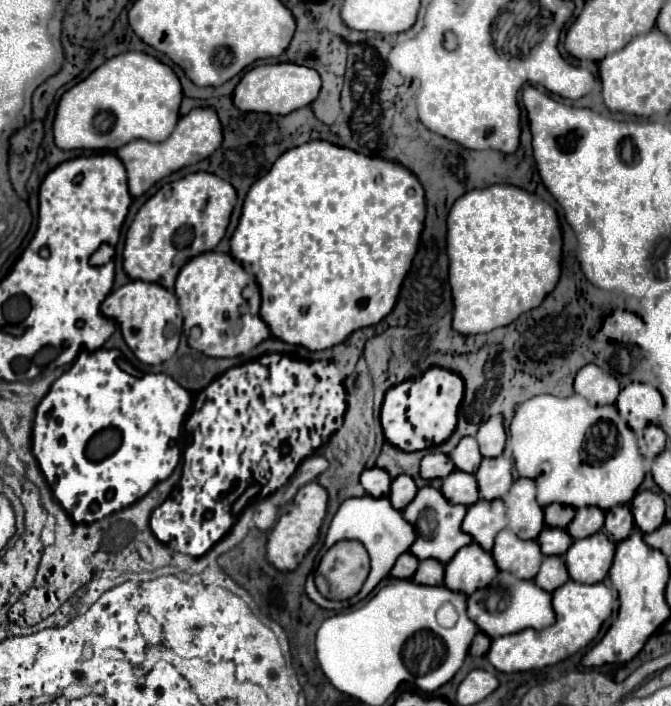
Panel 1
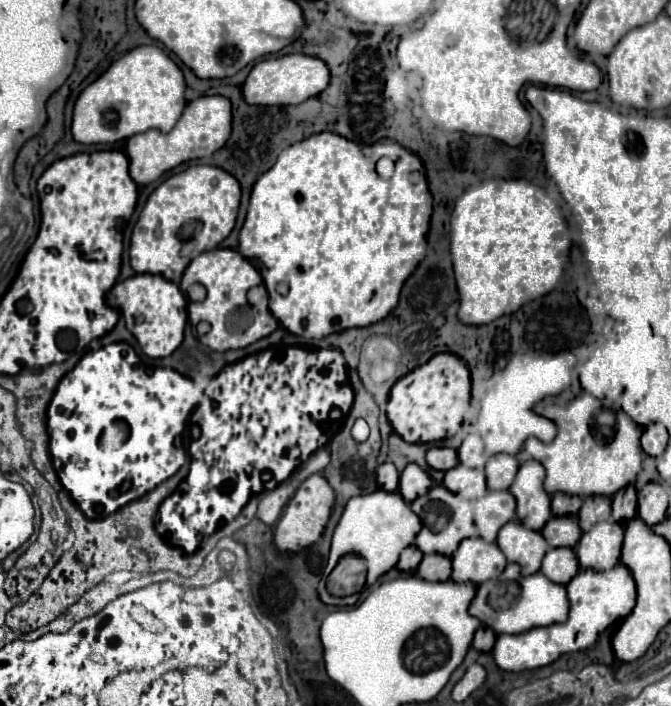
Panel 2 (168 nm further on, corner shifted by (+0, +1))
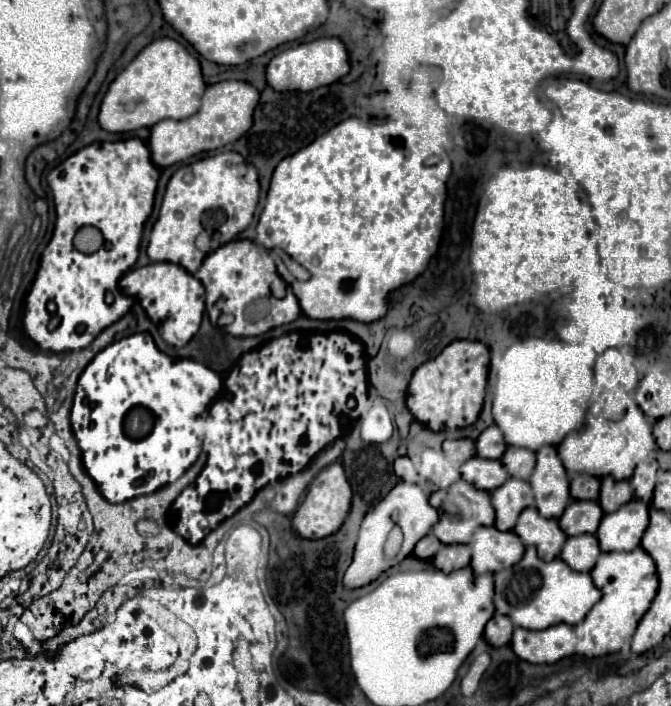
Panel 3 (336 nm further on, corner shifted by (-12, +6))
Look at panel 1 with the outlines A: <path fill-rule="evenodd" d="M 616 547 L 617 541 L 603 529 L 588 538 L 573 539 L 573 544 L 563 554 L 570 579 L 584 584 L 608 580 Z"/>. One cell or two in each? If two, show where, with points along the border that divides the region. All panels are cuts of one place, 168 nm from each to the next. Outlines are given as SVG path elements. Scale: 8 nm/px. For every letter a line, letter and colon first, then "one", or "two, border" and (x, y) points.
A: one

